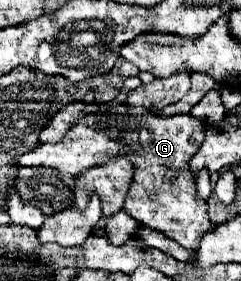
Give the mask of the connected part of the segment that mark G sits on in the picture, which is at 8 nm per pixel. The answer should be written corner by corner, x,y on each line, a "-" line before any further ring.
115,105
115,111
85,115
85,119
79,119
79,123
67,131
63,141
35,147
31,153
19,157
19,165
41,165
79,175
87,167
107,163
117,155
127,155
137,171
137,183
133,183
133,217
141,225
175,239
181,247
197,249
203,233
213,227
205,201
195,195
195,175
187,165
203,143
203,131
205,123
191,115
157,117
151,111
143,111
143,107

